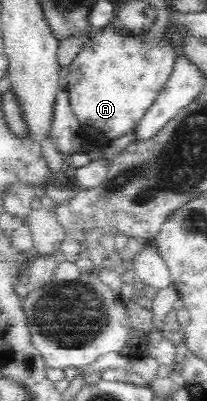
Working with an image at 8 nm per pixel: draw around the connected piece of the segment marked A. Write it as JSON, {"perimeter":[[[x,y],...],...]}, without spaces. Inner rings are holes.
{"perimeter":[[[108,25],[101,29],[92,29],[91,38],[86,42],[84,49],[78,53],[76,59],[69,65],[66,91],[68,92],[72,113],[76,116],[82,127],[90,127],[98,131],[102,137],[102,143],[119,139],[129,131],[134,130],[137,123],[144,117],[148,107],[154,103],[162,87],[166,85],[177,60],[174,44],[162,38],[141,38],[127,36]]]}

